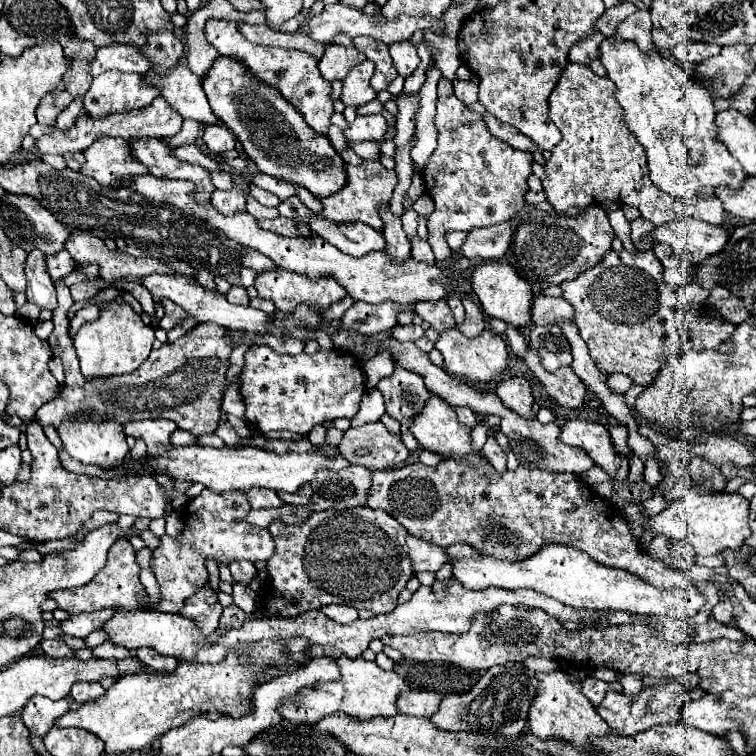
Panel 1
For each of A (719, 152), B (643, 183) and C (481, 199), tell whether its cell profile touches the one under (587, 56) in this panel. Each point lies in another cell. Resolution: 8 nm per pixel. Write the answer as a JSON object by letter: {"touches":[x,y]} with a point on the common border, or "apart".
{"A":{"touches":[599,48]},"B":{"touches":[579,63]},"C":"apart"}

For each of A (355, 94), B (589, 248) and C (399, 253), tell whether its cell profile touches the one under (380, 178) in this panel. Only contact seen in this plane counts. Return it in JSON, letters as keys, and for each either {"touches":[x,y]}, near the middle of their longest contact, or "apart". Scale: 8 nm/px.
{"A":"apart","B":"apart","C":{"touches":[380,215]}}

